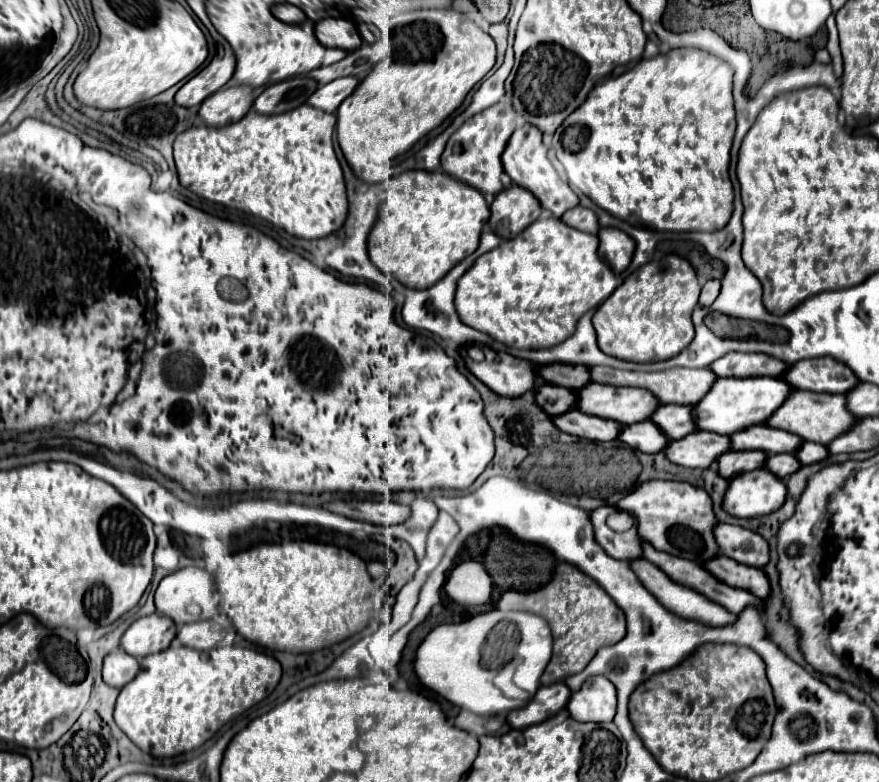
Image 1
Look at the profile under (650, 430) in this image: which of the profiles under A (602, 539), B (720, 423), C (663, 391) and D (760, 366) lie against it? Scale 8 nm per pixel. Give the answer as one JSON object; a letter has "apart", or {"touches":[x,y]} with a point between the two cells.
{"A":"apart","B":"apart","C":"apart","D":"apart"}

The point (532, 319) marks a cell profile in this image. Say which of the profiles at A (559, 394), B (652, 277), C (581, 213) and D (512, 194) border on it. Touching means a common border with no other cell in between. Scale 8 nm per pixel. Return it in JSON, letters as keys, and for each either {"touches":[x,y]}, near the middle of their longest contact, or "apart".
{"A":"apart","B":{"touches":[606,298]},"C":{"touches":[576,228]},"D":{"touches":[521,231]}}

